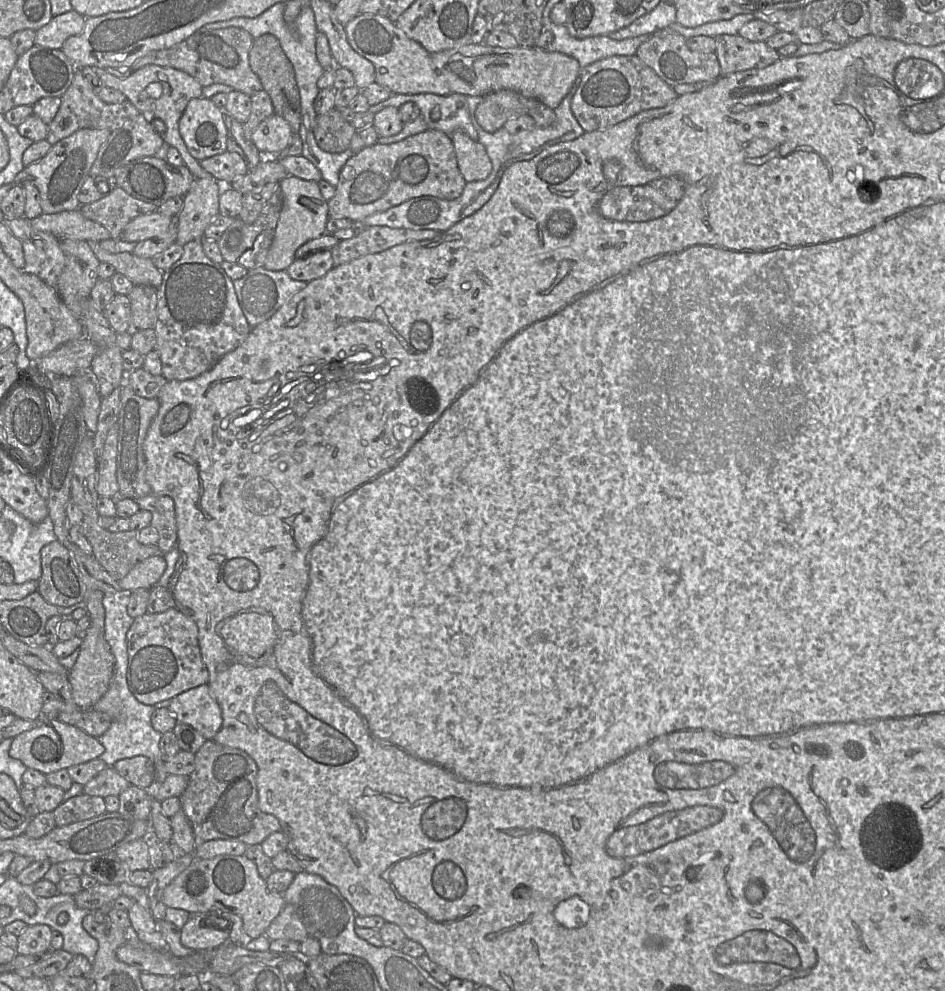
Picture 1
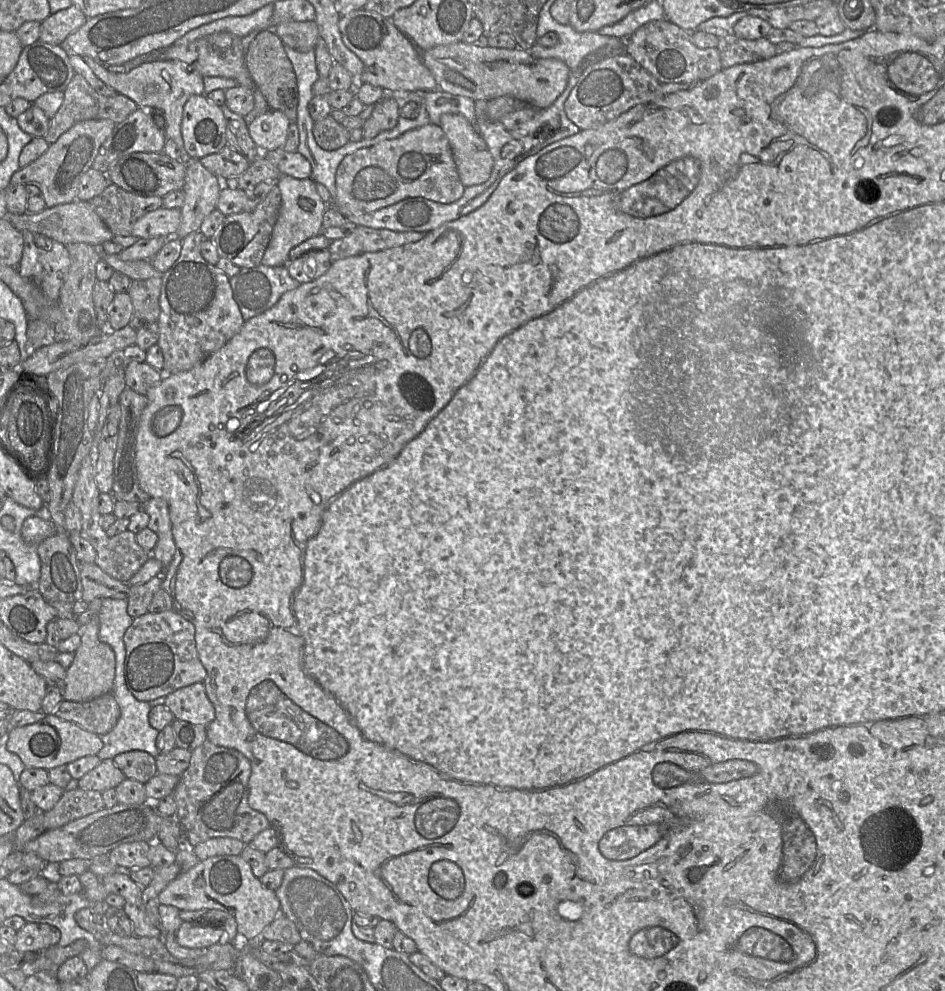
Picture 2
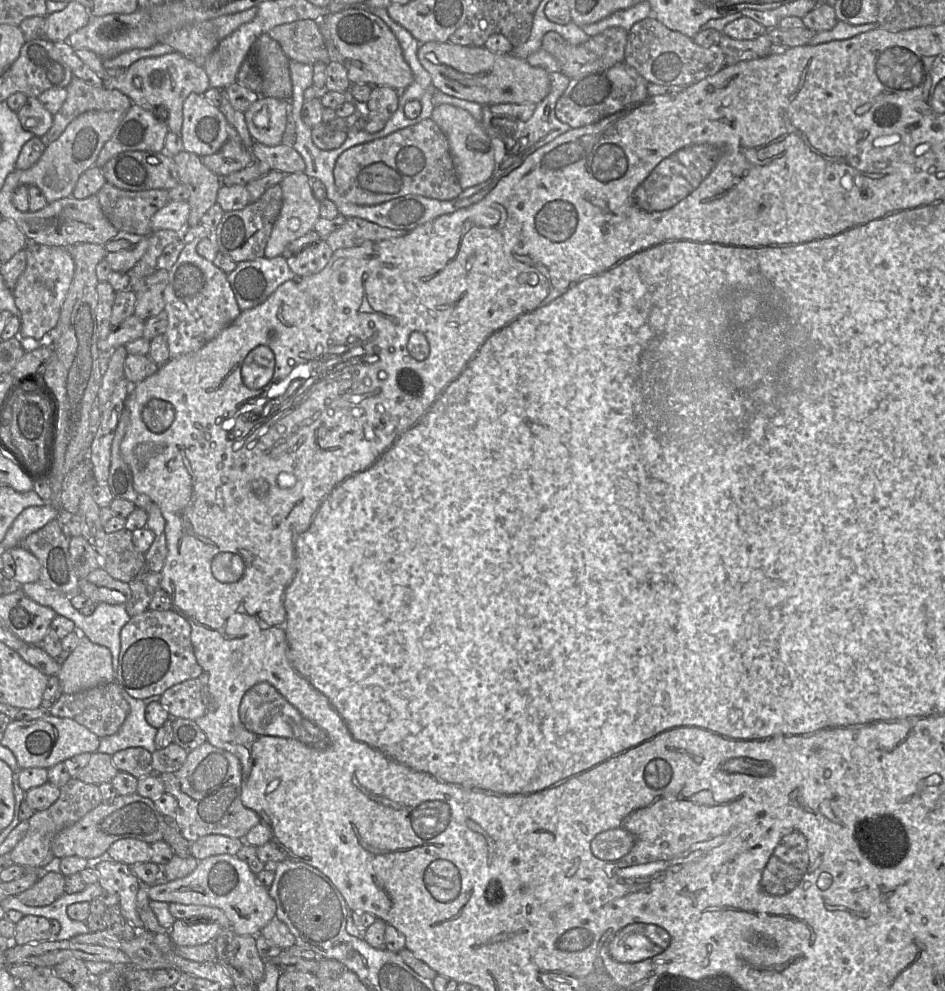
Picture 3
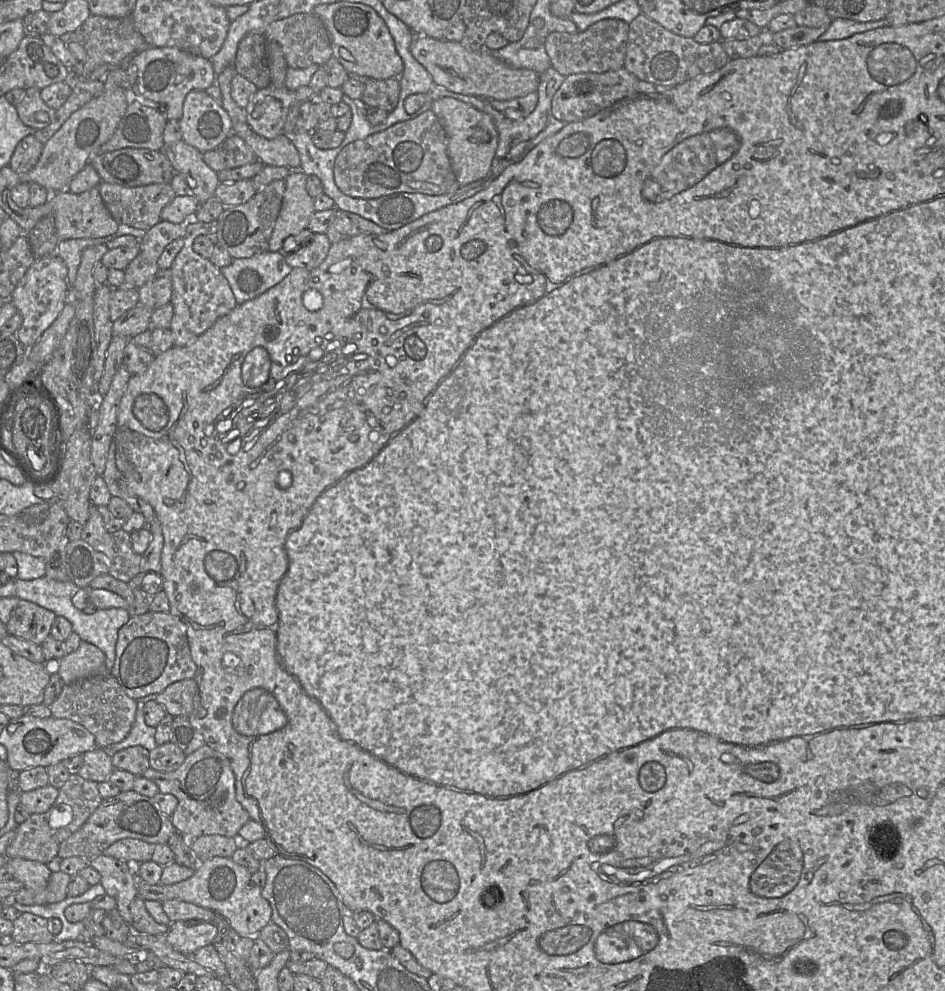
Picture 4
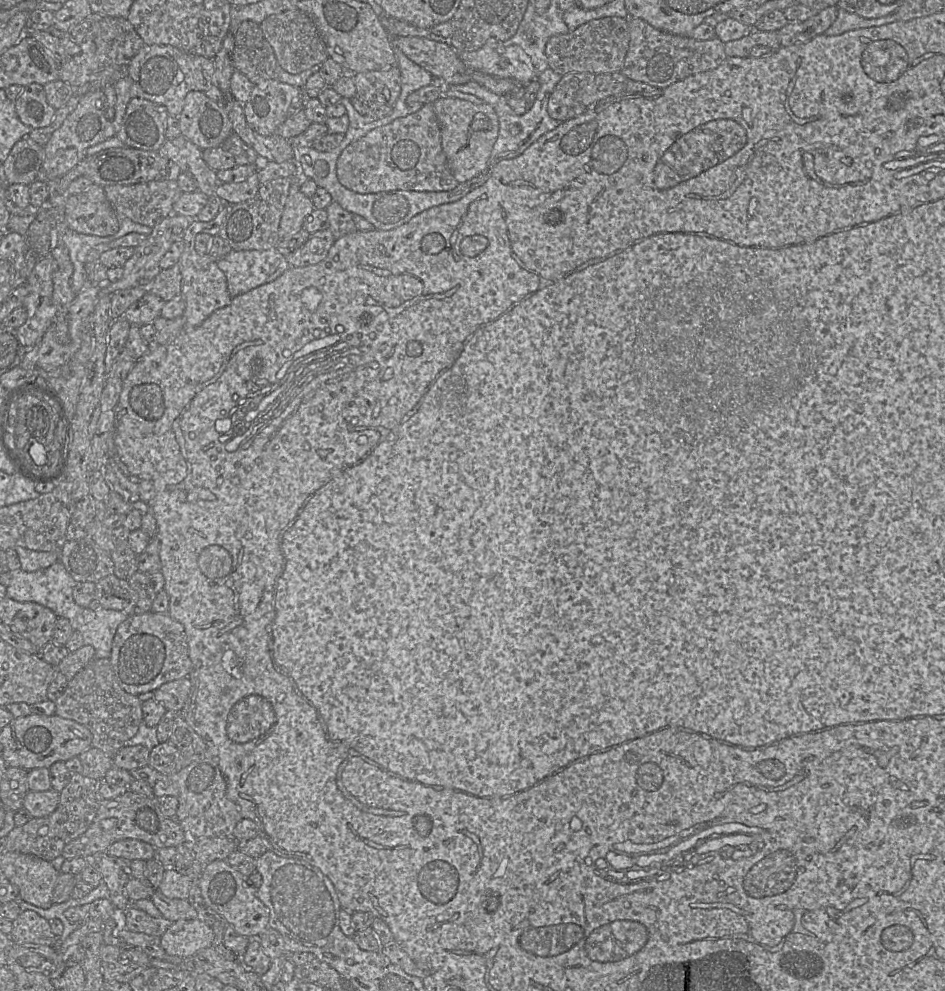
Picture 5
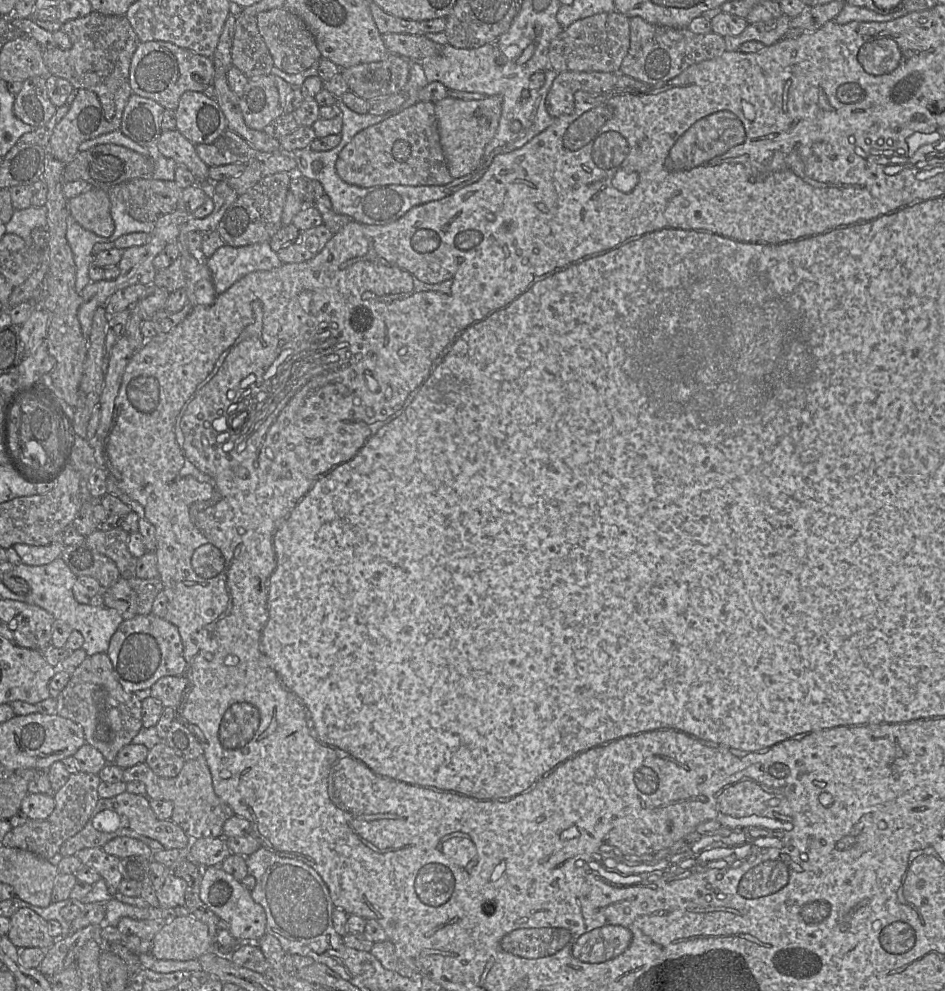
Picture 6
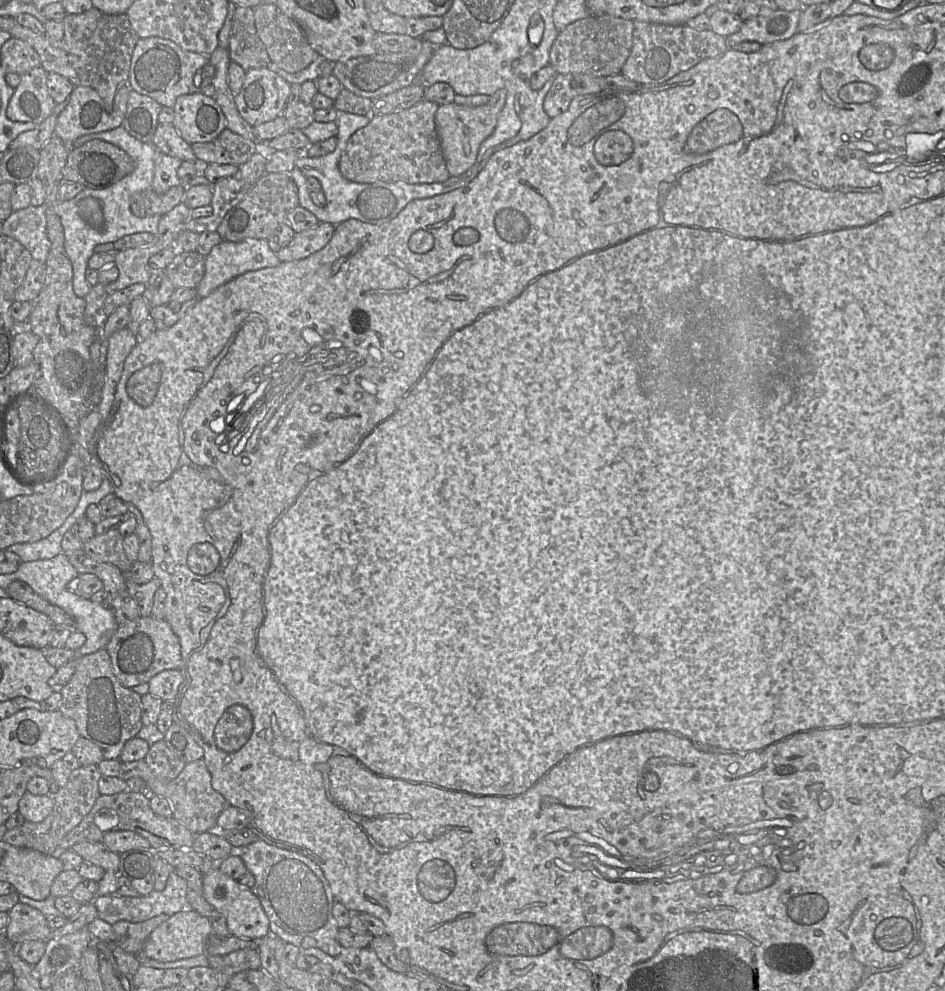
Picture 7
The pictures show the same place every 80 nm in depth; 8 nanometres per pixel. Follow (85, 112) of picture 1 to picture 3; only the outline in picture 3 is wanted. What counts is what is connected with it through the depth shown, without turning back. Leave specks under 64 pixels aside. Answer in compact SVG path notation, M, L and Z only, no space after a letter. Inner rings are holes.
M76 77L72 78L66 90L67 97L60 110L53 116L51 128L46 134L40 137L45 146L50 145L58 139L68 124L85 112L127 112L133 104L119 90L96 87Z

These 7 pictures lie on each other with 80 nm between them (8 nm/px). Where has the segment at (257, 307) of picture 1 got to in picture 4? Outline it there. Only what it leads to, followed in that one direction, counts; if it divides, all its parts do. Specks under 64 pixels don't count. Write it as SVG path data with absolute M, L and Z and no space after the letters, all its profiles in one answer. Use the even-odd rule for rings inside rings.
M266 251L249 258L233 259L231 264L221 268L221 273L229 283L237 304L252 300L281 282L291 271L282 251Z

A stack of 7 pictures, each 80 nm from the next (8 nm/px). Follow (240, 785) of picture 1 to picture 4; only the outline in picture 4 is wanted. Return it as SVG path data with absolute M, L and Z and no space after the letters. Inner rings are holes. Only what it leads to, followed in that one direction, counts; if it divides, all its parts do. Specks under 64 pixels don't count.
M207 744L187 755L183 764L173 772L159 772L150 767L142 776L153 781L158 786L160 793L172 794L178 799L177 808L170 818L177 832L188 840L194 840L206 835L237 838L241 827L250 820L249 813L236 798L235 775L229 760Z

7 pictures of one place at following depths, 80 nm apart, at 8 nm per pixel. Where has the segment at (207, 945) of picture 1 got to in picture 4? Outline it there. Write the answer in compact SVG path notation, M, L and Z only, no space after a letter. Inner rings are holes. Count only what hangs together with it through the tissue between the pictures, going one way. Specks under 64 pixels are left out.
M175 921L165 934L168 943L178 952L189 955L213 943L217 927L203 921Z

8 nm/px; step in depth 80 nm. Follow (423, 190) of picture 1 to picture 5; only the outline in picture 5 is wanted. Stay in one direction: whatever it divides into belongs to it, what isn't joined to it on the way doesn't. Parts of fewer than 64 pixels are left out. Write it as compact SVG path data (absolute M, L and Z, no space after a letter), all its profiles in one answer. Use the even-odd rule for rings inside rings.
M431 106L412 109L407 116L395 120L350 143L337 156L335 172L337 180L341 185L360 192L387 189L441 191L448 190L457 184L453 179L444 156L438 119Z

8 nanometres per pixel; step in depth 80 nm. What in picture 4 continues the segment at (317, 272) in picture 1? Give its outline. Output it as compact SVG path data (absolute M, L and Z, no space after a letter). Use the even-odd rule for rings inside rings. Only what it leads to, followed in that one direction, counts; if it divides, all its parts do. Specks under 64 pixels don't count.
M314 234L308 244L298 245L296 252L285 255L286 263L291 268L316 268L327 257L331 245L326 234Z

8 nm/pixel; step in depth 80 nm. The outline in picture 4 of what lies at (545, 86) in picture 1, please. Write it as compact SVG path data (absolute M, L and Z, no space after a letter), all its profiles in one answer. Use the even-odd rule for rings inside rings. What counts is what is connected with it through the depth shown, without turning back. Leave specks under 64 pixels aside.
M418 36L413 40L410 52L431 74L437 85L435 87L444 87L451 92L480 99L506 101L538 91L540 74L510 67L487 50L472 51L458 42Z

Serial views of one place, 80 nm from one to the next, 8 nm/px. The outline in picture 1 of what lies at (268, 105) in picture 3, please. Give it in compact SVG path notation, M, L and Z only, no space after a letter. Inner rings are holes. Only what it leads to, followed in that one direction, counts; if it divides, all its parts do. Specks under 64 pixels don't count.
M277 114L263 120L252 134L252 142L267 157L273 157L287 147L292 137L289 123Z

